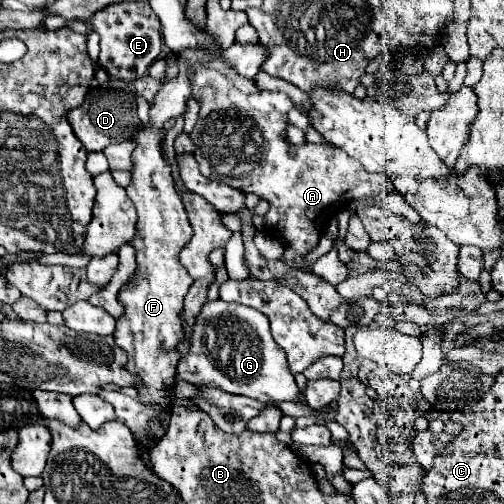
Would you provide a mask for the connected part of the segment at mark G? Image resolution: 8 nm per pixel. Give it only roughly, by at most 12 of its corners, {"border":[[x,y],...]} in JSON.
{"border":[[207,301],[177,375],[301,401],[267,317]]}

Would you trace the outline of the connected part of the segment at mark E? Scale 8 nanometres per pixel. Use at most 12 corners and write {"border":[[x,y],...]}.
{"border":[[145,1],[89,19],[99,65],[135,81],[161,55],[161,23]]}

